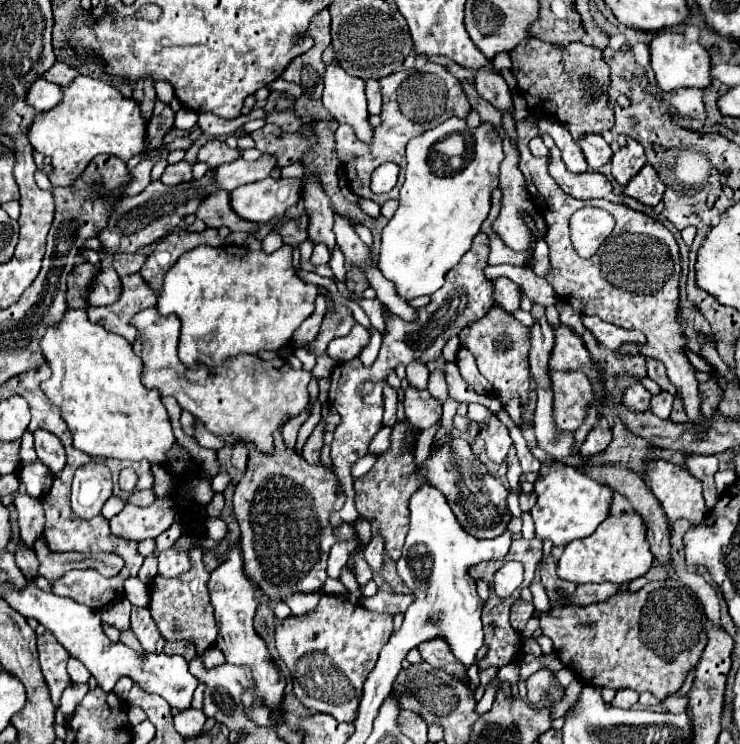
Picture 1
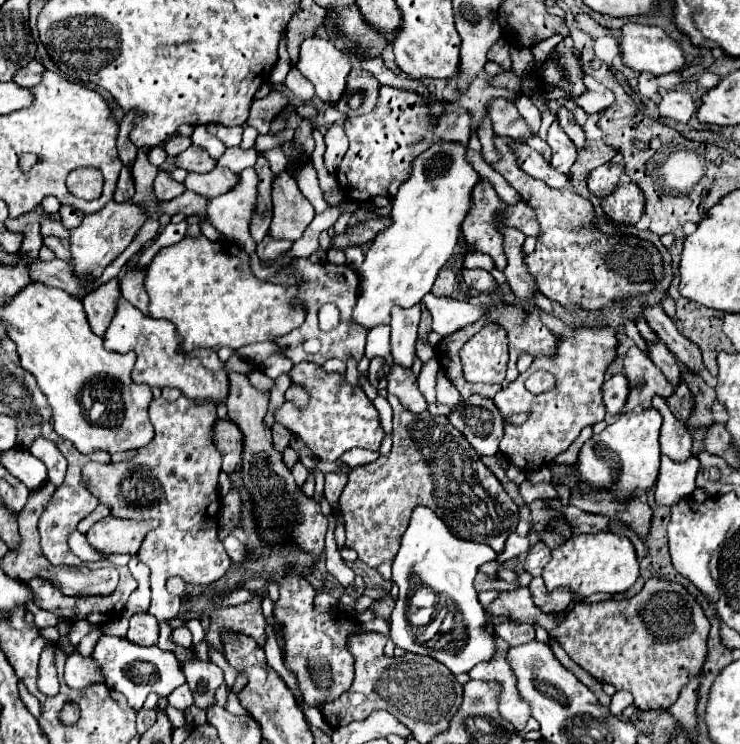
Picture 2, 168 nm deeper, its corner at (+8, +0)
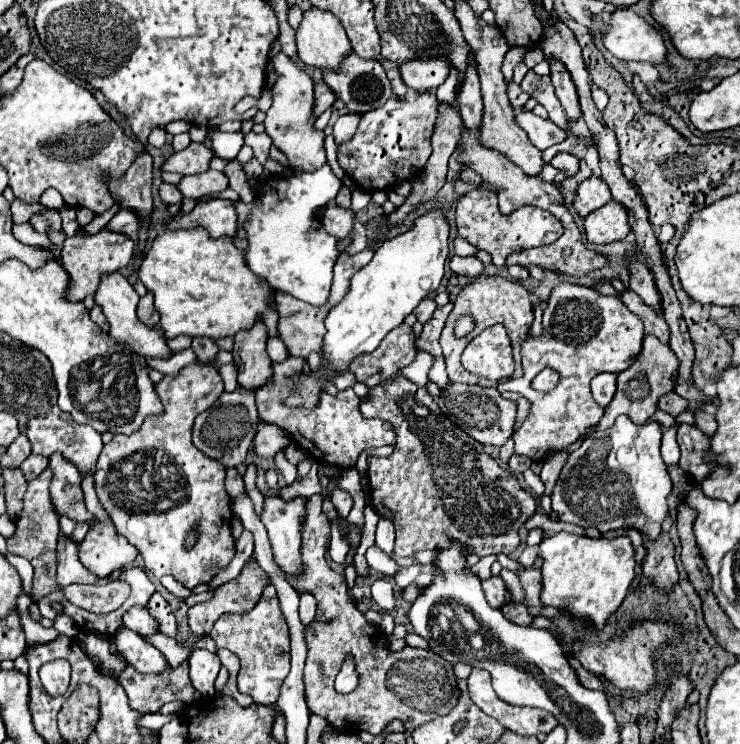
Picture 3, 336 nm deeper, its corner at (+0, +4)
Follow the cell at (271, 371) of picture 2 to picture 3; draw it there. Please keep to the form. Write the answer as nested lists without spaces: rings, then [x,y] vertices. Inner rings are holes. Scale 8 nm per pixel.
[[[279,336],[267,340],[267,354],[269,354],[269,358],[271,358],[273,362],[283,362],[283,360],[287,360],[287,356],[289,356],[289,352],[287,352],[287,348],[285,348],[285,344],[281,342]]]

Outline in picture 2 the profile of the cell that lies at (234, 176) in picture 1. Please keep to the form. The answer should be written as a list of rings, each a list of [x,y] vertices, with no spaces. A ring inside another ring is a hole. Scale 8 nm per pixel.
[[[217,166],[215,170],[207,172],[207,174],[189,174],[185,178],[185,186],[187,190],[193,190],[201,196],[207,196],[207,198],[215,198],[219,194],[225,194],[229,192],[239,180],[239,174],[231,172],[229,168],[221,168]]]

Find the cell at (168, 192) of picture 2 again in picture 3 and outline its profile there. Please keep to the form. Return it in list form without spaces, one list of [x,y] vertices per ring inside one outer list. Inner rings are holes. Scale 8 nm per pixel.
[[[161,184],[161,188],[159,188],[159,196],[161,196],[161,200],[163,200],[163,204],[165,204],[165,206],[179,204],[179,202],[183,200],[181,192],[179,192],[173,184]]]

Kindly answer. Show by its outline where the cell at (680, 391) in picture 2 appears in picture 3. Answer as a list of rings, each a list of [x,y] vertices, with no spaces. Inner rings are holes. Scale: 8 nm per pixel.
[[[669,392],[669,394],[665,394],[665,396],[661,396],[661,400],[657,402],[657,410],[663,410],[663,412],[667,412],[667,414],[671,414],[671,416],[679,416],[683,410],[687,410],[689,408],[689,402],[687,400],[683,400],[679,394],[675,394],[675,392]]]

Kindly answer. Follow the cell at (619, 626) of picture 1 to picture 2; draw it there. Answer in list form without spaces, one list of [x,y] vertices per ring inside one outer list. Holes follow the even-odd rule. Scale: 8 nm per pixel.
[[[649,578],[639,594],[625,600],[607,600],[597,604],[575,602],[569,612],[541,612],[531,600],[529,588],[519,588],[517,592],[501,592],[499,598],[487,606],[491,616],[505,616],[515,620],[517,624],[541,626],[547,634],[557,640],[557,644],[567,652],[567,656],[577,662],[583,670],[587,670],[595,680],[609,682],[617,690],[629,690],[635,698],[635,706],[639,710],[667,710],[679,696],[681,688],[701,672],[707,654],[707,634],[709,620],[705,618],[699,602],[693,594],[689,594],[681,584],[667,582],[663,578]]]

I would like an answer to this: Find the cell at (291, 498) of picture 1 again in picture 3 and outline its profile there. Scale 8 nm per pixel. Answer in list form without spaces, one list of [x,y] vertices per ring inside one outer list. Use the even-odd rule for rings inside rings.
[[[257,320],[253,328],[235,334],[233,360],[239,366],[239,384],[247,390],[255,390],[269,382],[271,360],[265,352],[267,326]]]

